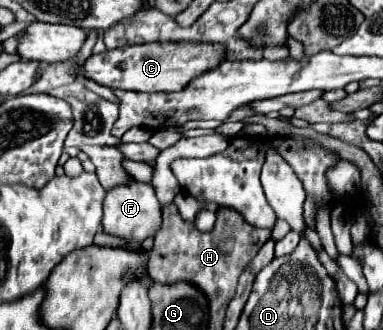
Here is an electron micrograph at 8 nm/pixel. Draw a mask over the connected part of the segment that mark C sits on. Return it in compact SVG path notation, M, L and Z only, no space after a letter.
M153 41L91 55L79 69L79 75L85 75L109 89L171 93L185 89L195 77L199 77L199 73L207 73L207 69L215 69L215 65L221 65L223 61L223 45L195 45L191 41Z

